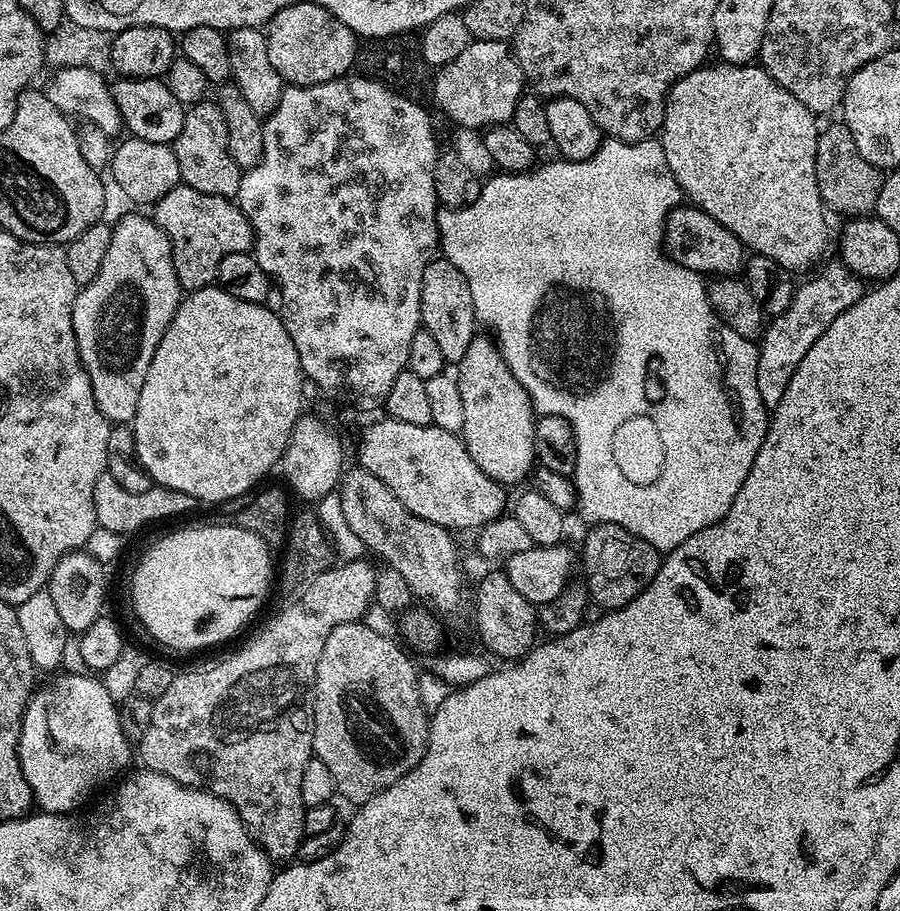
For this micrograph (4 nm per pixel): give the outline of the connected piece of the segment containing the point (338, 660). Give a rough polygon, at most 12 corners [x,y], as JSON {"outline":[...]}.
{"outline":[[357,622],[315,666],[313,755],[365,804],[418,766],[418,669]]}

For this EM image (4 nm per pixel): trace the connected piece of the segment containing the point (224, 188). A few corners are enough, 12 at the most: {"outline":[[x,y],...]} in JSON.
{"outline":[[219,103],[191,105],[171,145],[183,184],[236,197]]}

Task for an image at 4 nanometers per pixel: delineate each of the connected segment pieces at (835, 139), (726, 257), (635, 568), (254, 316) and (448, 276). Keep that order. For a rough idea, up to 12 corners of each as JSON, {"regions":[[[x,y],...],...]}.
{"regions":[[[837,122],[817,135],[816,177],[829,213],[868,218],[884,176]],[[672,209],[662,247],[678,266],[735,277],[743,242],[710,214]],[[594,524],[578,556],[590,600],[626,606],[662,553],[622,526]],[[185,295],[130,425],[198,502],[281,463],[306,377],[283,319]],[[434,258],[422,274],[420,323],[460,363],[478,334],[462,270]]]}

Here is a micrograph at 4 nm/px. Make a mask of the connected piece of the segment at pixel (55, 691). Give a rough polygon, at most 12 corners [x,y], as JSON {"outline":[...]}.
{"outline":[[57,675],[18,751],[40,812],[72,814],[125,771],[103,679]]}

